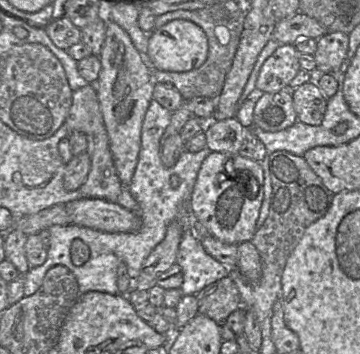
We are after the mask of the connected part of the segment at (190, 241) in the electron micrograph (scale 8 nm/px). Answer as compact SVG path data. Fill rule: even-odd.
M185 227L183 231L175 263L181 267L183 274L183 282L180 287L181 296L196 295L206 286L230 275L230 268L207 254L189 227Z

